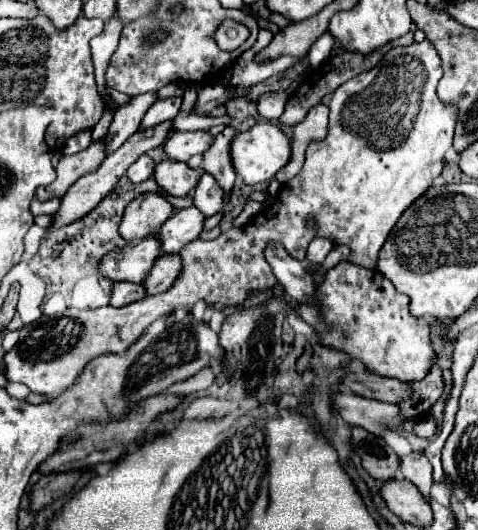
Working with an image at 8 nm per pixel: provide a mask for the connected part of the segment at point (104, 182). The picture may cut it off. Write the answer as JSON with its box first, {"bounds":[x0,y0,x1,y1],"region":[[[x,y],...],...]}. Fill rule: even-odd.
{"bounds":[51,120,173,230],"region":[[[167,120],[167,122],[163,122],[163,124],[157,124],[155,128],[145,128],[145,130],[135,132],[121,148],[117,148],[115,152],[111,152],[111,154],[101,162],[101,166],[99,166],[95,172],[89,172],[89,174],[85,174],[83,178],[79,178],[79,180],[67,190],[67,194],[63,196],[61,208],[59,208],[57,214],[55,214],[55,222],[53,222],[51,230],[53,230],[53,228],[61,228],[61,226],[65,226],[65,224],[71,224],[73,220],[79,220],[81,216],[85,216],[87,212],[91,212],[91,210],[115,188],[115,184],[117,184],[119,178],[127,172],[127,168],[129,168],[141,154],[145,154],[145,152],[149,152],[149,150],[161,146],[161,144],[165,142],[165,136],[171,134],[171,130],[173,130],[173,122]]]}

